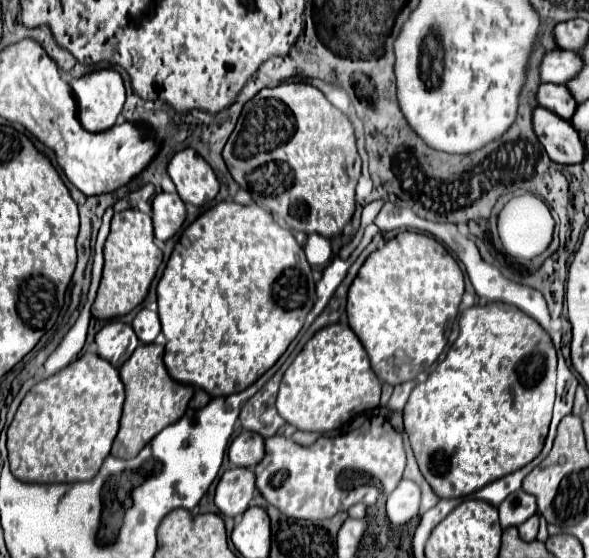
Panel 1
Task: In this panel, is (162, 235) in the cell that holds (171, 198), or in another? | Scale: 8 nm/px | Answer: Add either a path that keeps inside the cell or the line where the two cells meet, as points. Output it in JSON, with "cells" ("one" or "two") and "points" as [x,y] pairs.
{"cells":"one","points":[[160,210]]}

